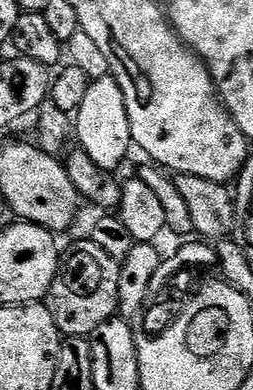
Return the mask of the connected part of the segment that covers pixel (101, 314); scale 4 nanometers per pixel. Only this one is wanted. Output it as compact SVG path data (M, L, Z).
M88 237L72 244L70 252L61 256L58 272L50 286L48 306L63 336L89 337L104 325L104 321L118 315L121 268L119 260L108 257L108 253Z

